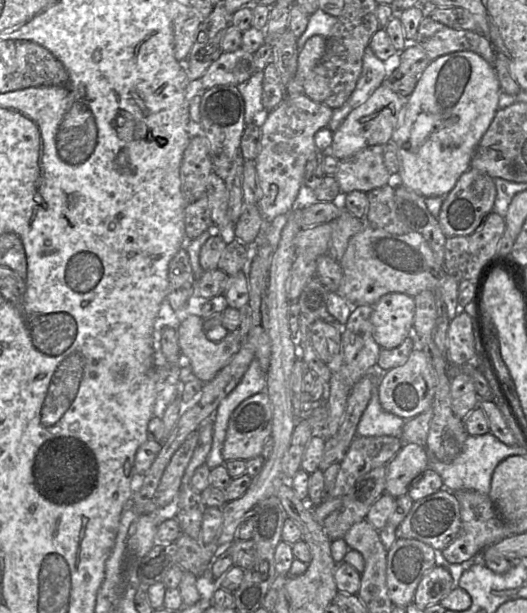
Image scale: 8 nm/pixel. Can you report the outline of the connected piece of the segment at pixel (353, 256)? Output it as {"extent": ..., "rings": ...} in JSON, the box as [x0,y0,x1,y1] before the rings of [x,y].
{"extent":[336,221,464,321],"rings":[[[364,221],[363,228],[351,237],[339,262],[343,278],[336,291],[352,306],[371,305],[388,293],[404,293],[412,297],[422,291],[439,291],[451,321],[464,310],[458,300],[458,284],[444,266],[440,266],[424,237],[414,231],[392,234]]]}

